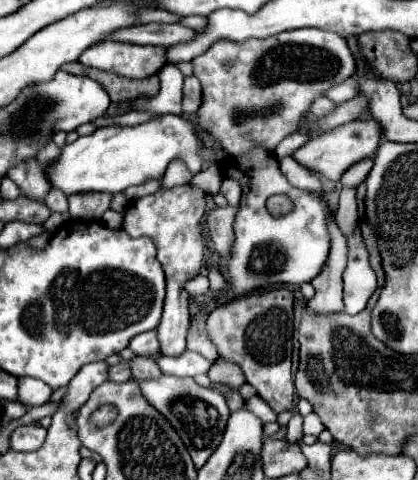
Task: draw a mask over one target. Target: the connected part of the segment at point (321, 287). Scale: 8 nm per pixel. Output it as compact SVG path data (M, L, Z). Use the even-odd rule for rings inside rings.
M331 216L327 220L327 228L331 236L331 252L319 276L311 280L317 294L313 296L313 300L307 302L307 306L319 314L343 310L343 278L341 276L347 266L347 240L337 228L335 220L331 220Z

